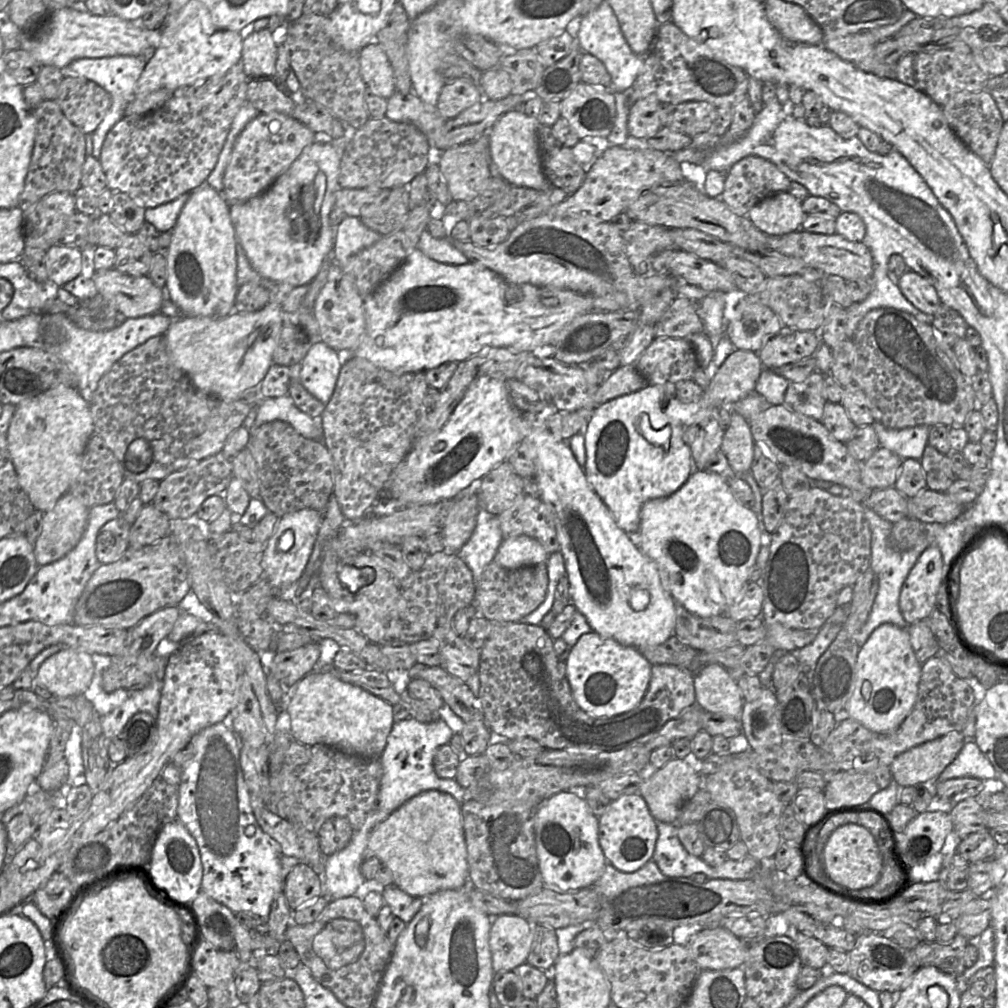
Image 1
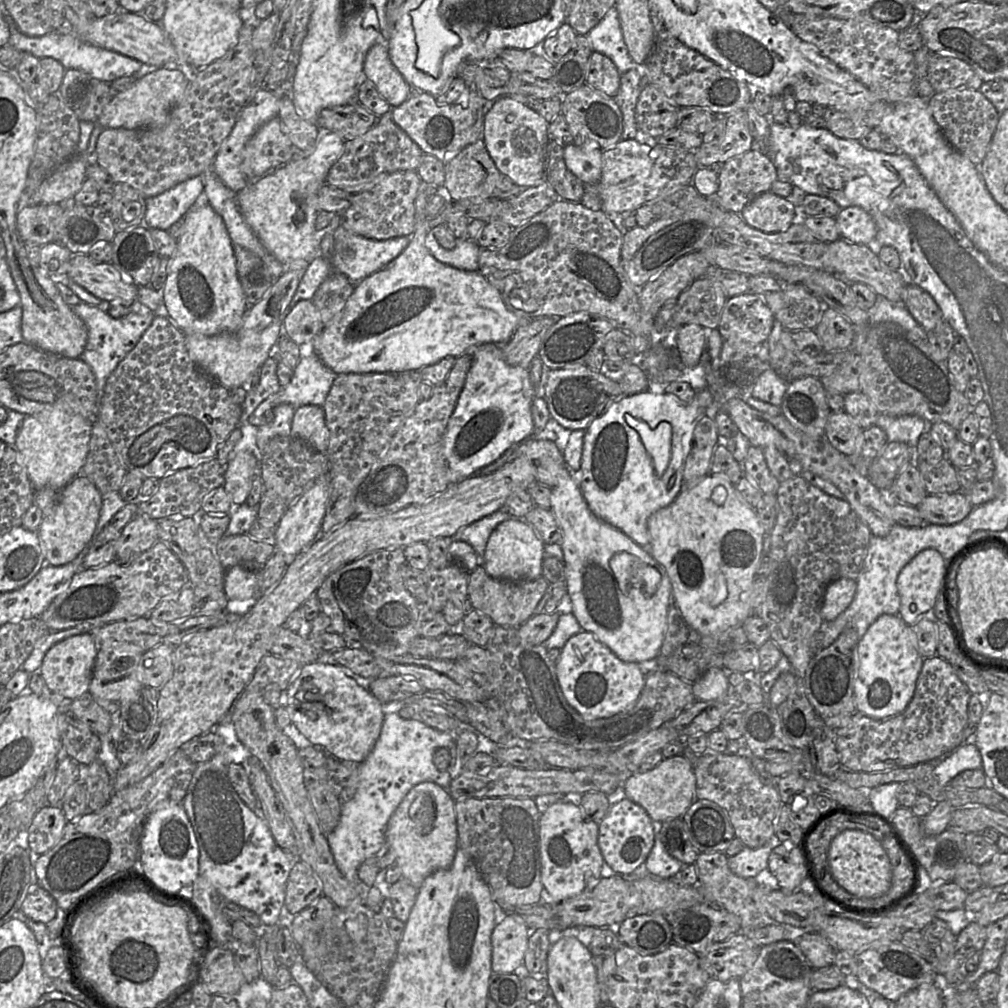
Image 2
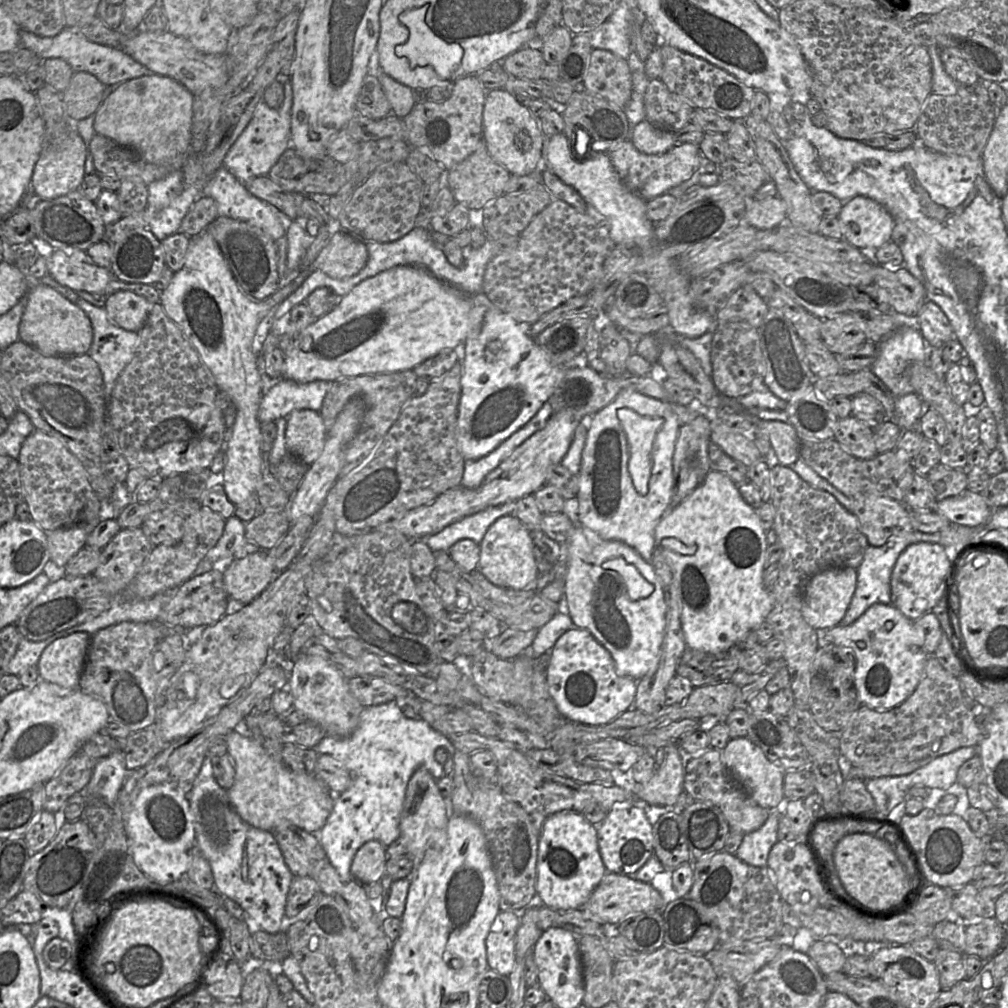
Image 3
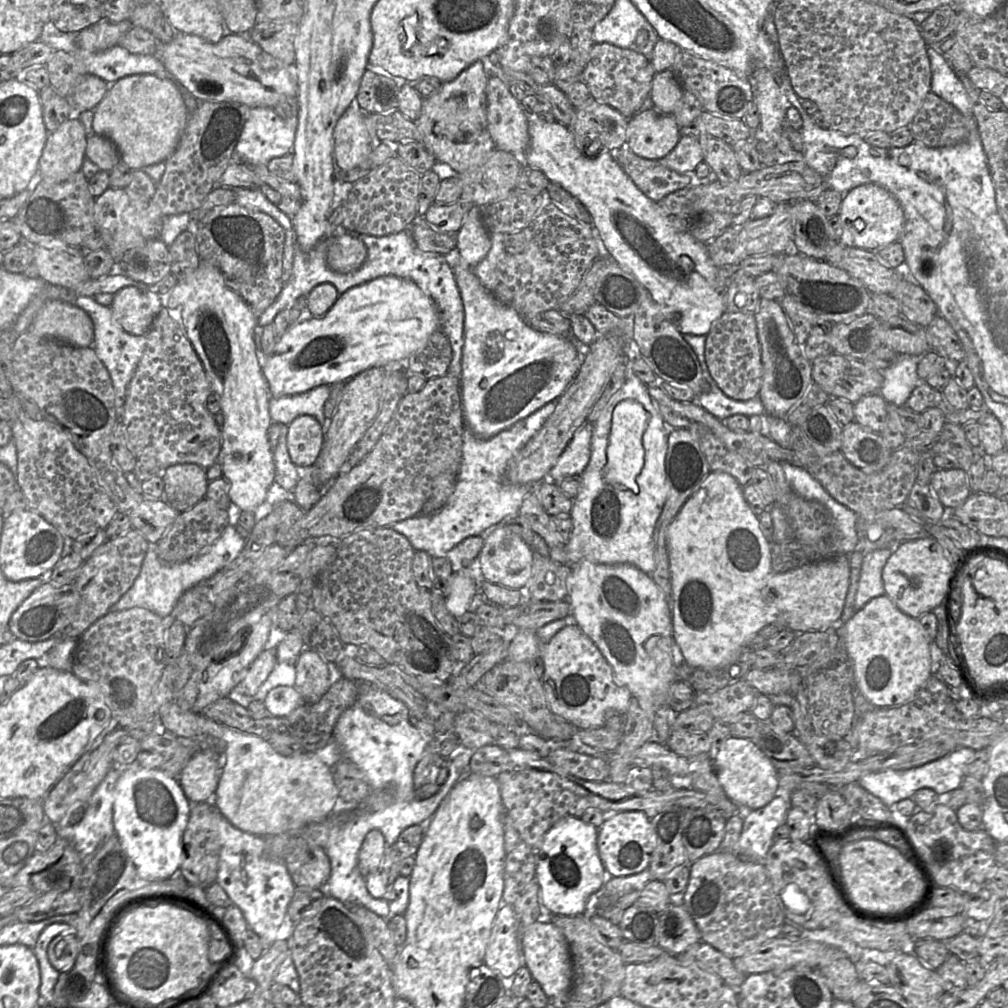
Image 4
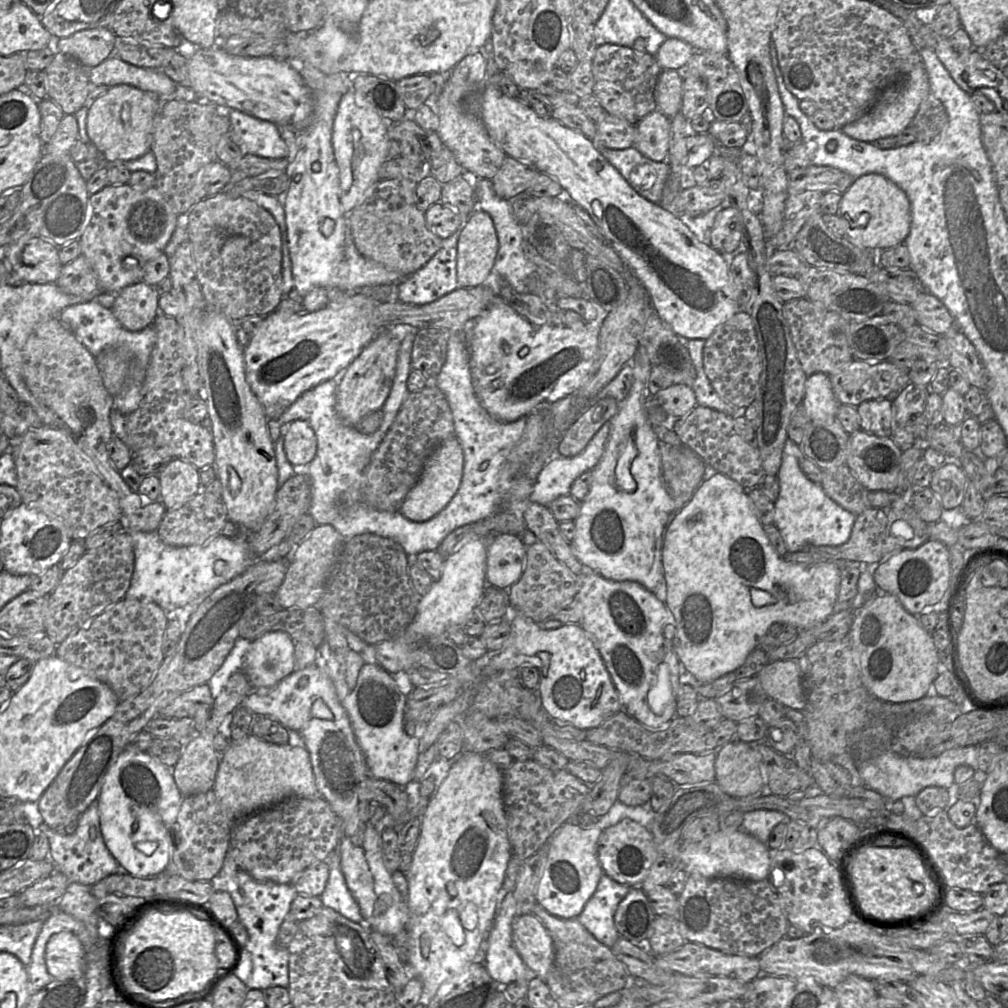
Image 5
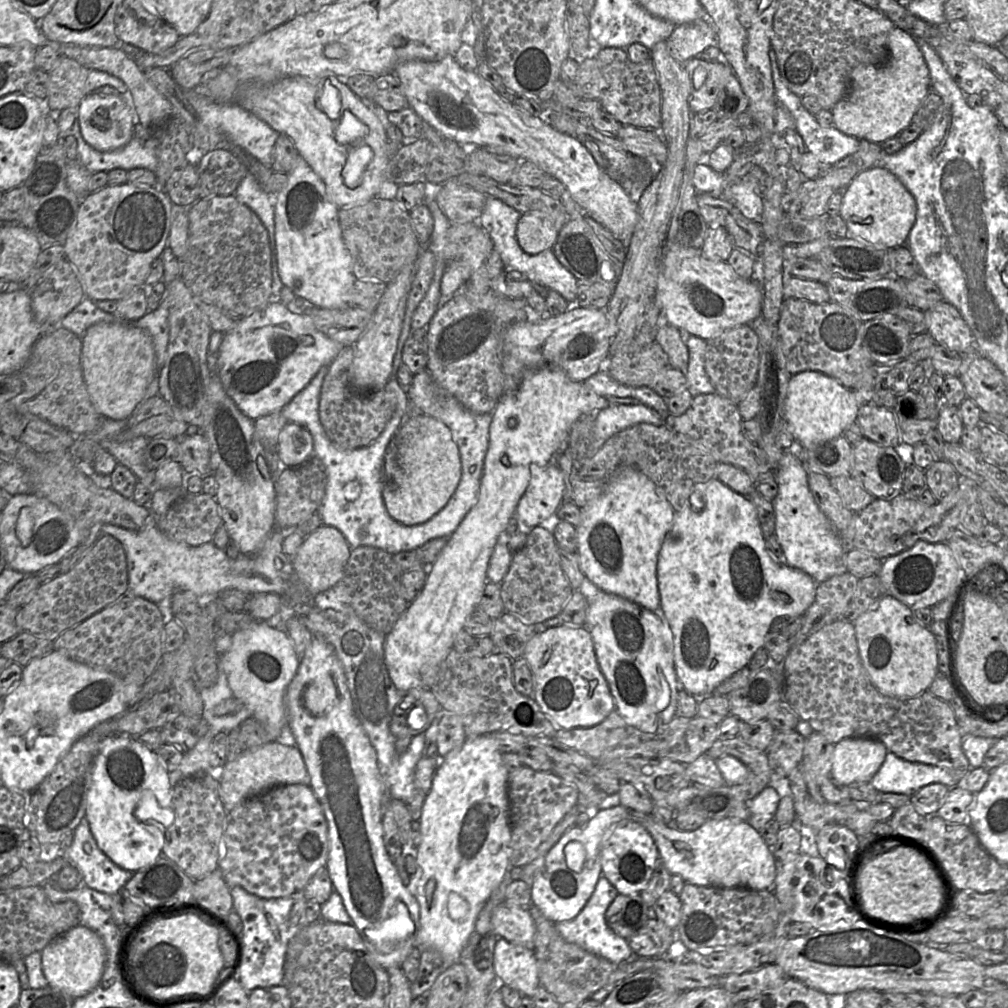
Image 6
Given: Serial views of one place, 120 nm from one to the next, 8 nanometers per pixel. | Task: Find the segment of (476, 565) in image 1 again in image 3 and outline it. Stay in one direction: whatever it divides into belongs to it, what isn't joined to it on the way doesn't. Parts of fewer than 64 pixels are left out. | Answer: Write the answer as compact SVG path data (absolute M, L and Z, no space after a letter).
M516 501L489 507L453 522L442 531L427 536L423 541L433 552L448 552L455 543L463 539L473 540L480 545L488 529L499 518L514 515L515 509Z

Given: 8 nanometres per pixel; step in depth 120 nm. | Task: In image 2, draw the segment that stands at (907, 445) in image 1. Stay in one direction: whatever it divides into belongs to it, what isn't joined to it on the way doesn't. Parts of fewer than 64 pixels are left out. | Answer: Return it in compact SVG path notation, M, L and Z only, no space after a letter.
M879 414L875 426L881 428L888 442L902 442L915 449L920 436L928 429L929 423L915 415L894 417Z

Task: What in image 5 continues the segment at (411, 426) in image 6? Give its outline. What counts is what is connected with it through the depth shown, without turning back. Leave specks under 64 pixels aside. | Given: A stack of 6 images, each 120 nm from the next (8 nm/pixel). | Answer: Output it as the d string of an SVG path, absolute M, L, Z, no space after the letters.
M456 436L442 441L427 458L420 478L402 502L399 512L414 522L424 522L438 514L454 497L464 467L462 447Z

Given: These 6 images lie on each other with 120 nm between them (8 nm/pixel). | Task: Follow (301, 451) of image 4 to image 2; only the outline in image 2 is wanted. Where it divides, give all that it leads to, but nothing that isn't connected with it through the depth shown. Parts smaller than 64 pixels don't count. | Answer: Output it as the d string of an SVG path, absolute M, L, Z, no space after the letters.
M303 405L295 408L291 436L300 438L319 452L326 453L330 432L320 406Z

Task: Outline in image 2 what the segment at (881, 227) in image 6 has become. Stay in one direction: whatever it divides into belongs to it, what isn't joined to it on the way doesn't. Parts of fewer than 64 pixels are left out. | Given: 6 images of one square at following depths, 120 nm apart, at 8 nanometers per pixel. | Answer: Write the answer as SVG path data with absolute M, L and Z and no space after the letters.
M859 206L841 208L835 217L844 240L862 245L874 245L877 226L872 216Z

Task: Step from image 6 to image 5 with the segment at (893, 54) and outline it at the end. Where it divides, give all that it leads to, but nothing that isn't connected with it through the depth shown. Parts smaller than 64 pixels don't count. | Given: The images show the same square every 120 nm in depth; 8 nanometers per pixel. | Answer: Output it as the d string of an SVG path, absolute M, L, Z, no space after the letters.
M923 61L918 63L898 88L887 91L875 107L858 120L842 127L847 136L862 142L873 142L884 137L895 137L909 127L920 104L930 94L929 79Z

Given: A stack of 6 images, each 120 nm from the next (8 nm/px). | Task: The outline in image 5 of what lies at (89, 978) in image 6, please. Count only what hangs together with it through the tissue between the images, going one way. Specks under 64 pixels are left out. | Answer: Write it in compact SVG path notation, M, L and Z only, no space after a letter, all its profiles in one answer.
M72 932L53 934L46 944L46 968L56 980L84 976L84 957L83 945Z

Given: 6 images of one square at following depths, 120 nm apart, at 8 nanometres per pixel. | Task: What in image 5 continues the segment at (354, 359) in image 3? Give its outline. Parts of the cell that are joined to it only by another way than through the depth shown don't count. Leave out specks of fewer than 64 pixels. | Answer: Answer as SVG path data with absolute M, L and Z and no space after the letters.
M353 294L350 295L345 302L337 302L337 303L333 303L333 304L328 304L325 307L319 309L319 310L315 310L315 311L306 311L306 309L303 310L305 312L284 312L284 311L278 311L277 309L274 310L273 312L269 313L268 315L266 315L263 318L263 321L261 322L259 328L257 329L256 333L254 333L252 335L252 337L250 338L248 344L244 347L244 362L245 362L245 378L247 383L249 384L251 390L254 392L254 394L257 396L257 398L259 399L260 403L263 406L264 412L266 414L266 416L269 418L278 418L301 394L303 394L305 391L308 391L309 389L313 388L314 386L318 385L319 383L329 380L331 378L333 378L338 371L340 370L345 370L349 364L360 354L360 352L363 350L363 348L370 343L375 336L379 333L379 330L377 328L375 328L375 326L372 324L372 312L373 309L375 307L375 305L378 303L378 301L374 300L371 297L367 297L364 294Z

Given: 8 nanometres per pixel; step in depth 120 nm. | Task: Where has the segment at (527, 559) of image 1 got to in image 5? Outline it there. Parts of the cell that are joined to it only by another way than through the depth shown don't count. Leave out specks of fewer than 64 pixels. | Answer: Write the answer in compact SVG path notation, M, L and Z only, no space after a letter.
M503 533L487 545L486 581L495 588L508 590L524 570L527 546L521 536Z

